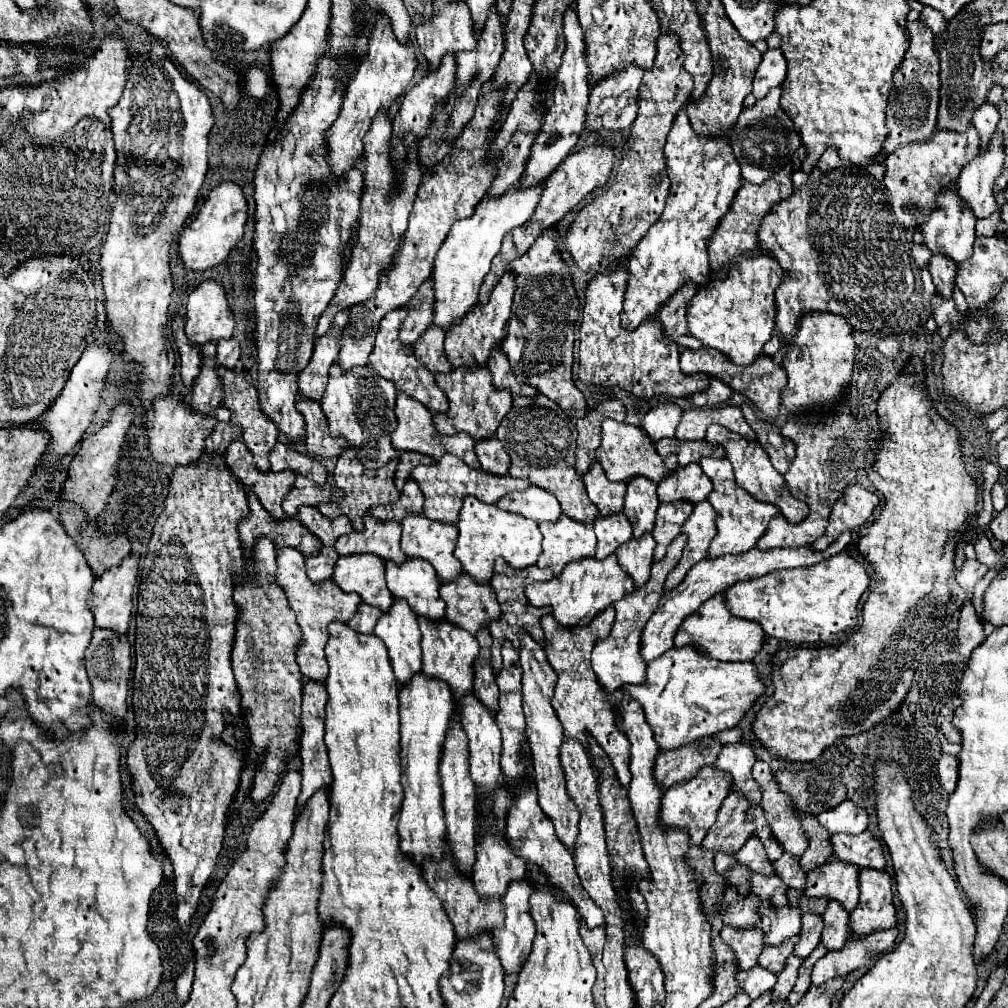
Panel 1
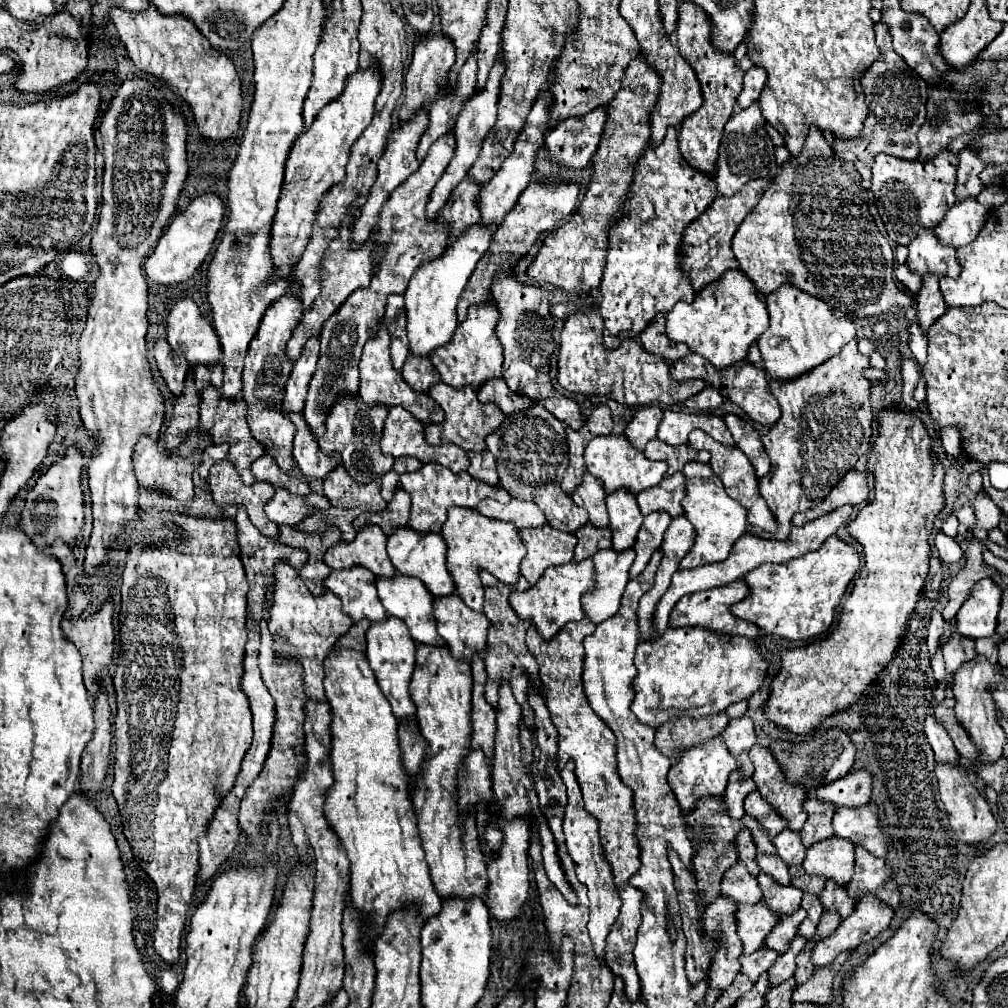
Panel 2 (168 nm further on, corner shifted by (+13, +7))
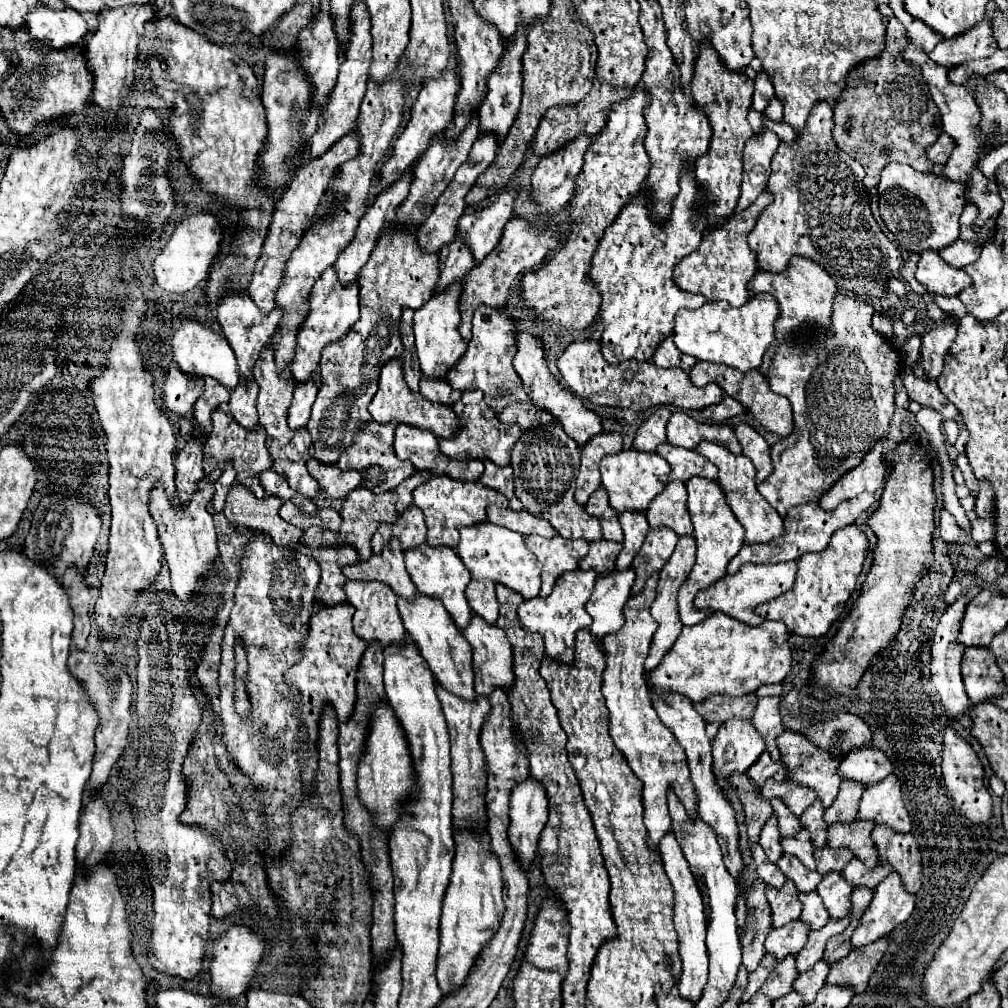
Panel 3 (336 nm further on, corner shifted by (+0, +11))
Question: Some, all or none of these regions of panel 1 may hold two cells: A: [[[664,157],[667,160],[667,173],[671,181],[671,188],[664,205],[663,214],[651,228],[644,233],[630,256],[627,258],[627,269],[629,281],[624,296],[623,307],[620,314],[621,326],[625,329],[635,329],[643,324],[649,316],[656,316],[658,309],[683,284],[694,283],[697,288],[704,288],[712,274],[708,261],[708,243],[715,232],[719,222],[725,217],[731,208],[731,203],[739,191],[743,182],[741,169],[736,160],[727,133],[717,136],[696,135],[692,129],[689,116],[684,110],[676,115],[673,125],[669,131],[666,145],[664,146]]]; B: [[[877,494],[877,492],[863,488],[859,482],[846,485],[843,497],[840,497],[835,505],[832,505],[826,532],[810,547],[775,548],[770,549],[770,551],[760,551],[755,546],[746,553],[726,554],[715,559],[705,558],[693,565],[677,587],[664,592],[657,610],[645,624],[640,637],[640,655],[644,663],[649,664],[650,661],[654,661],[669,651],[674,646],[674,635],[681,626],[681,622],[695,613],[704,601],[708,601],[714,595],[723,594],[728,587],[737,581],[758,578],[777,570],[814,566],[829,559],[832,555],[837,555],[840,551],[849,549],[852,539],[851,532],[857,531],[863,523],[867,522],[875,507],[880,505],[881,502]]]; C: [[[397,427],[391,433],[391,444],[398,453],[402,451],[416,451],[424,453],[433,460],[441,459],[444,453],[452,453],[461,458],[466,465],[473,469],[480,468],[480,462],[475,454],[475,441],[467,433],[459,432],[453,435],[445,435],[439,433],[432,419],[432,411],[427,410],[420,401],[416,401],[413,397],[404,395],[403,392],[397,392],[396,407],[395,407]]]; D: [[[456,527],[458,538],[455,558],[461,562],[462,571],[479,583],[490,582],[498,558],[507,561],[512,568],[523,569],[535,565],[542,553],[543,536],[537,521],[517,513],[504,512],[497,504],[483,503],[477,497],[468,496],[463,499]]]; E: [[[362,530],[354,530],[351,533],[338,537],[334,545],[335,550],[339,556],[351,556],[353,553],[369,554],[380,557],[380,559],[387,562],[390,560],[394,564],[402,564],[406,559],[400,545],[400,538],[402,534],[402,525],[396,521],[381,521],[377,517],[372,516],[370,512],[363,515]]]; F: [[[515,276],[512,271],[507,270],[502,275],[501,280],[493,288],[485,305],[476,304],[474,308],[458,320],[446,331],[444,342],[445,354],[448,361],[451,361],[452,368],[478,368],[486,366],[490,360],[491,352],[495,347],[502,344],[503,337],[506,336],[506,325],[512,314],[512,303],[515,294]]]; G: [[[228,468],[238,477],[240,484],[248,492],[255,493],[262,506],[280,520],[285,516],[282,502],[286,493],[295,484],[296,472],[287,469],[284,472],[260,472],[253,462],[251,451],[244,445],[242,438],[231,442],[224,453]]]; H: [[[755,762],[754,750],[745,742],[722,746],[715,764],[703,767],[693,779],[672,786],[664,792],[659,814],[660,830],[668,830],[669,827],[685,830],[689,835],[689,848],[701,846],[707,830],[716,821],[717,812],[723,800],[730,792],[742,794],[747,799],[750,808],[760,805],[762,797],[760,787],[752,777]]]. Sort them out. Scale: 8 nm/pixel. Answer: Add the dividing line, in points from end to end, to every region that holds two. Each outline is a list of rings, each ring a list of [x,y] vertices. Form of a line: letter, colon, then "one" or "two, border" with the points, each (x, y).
A: one
B: two, border (850, 532), (845, 530), (822, 550), (814, 551), (809, 548)
C: one
D: one
E: one
F: one
G: one
H: two, border (711, 766), (724, 771), (730, 777), (731, 791)

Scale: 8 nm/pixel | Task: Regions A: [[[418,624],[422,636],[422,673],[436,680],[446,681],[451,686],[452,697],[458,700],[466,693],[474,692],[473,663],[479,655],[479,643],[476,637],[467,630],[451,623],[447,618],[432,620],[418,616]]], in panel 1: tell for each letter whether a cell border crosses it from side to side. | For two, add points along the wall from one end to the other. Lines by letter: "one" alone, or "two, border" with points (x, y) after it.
A: one

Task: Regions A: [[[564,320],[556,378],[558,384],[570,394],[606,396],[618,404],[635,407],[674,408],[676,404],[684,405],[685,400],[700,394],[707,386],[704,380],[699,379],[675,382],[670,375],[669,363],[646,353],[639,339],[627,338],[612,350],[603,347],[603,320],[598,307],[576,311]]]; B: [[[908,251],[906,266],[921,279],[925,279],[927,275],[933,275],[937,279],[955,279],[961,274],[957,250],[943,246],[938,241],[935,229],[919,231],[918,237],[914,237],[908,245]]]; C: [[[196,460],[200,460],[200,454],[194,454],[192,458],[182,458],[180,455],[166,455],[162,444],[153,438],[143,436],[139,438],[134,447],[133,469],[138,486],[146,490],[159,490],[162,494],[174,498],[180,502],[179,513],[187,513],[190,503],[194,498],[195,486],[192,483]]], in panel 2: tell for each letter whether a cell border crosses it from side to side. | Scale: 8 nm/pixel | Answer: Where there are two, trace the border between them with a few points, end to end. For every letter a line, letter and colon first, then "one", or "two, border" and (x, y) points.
A: one
B: one
C: one

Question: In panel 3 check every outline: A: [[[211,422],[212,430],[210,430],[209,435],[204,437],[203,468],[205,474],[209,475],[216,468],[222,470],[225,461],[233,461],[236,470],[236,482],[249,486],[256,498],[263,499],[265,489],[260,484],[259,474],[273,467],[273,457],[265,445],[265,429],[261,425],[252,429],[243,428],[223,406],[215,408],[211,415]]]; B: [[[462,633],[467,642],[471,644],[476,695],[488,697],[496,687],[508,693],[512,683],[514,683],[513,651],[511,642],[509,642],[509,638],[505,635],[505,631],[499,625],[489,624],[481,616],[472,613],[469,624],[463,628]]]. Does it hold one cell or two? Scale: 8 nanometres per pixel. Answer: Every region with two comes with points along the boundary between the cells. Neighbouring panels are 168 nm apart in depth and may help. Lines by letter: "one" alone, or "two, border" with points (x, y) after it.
A: one
B: one

